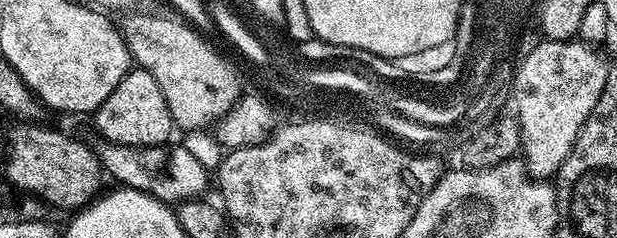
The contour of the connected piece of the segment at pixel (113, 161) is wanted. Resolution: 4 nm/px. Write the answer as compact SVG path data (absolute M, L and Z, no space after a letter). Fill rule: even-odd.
M101 142L98 147L100 166L116 178L121 187L138 189L150 197L169 205L196 201L208 187L210 171L183 145L161 145L158 147L130 147Z

